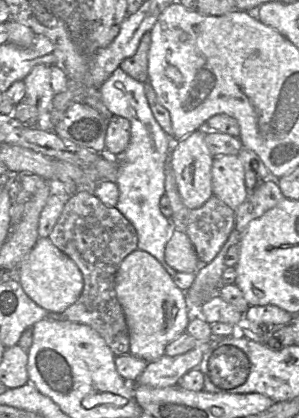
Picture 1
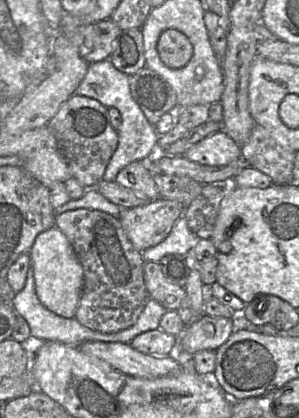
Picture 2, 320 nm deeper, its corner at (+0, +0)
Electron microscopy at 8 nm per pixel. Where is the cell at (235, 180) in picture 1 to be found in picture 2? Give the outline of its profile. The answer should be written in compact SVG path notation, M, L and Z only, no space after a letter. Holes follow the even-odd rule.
M219 130L197 142L183 156L201 165L225 166L242 158L242 153L241 145Z

